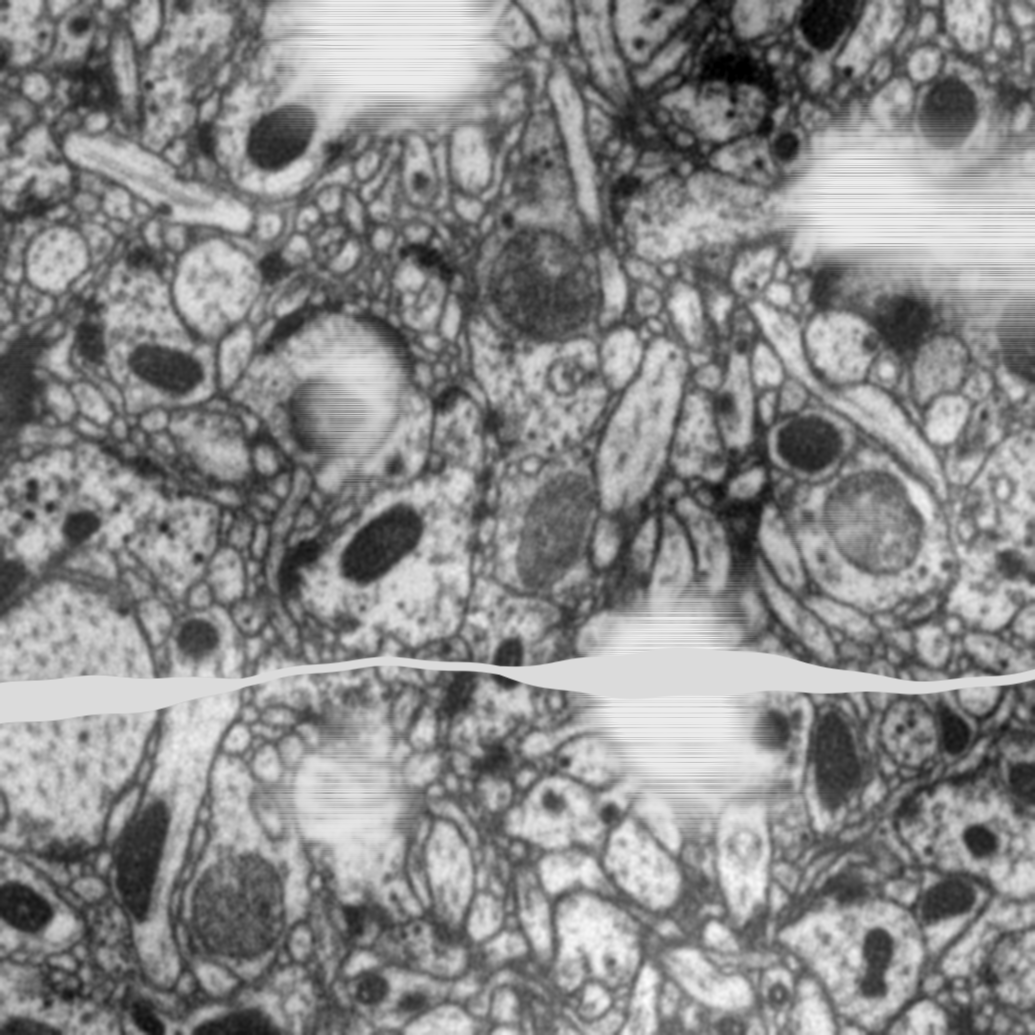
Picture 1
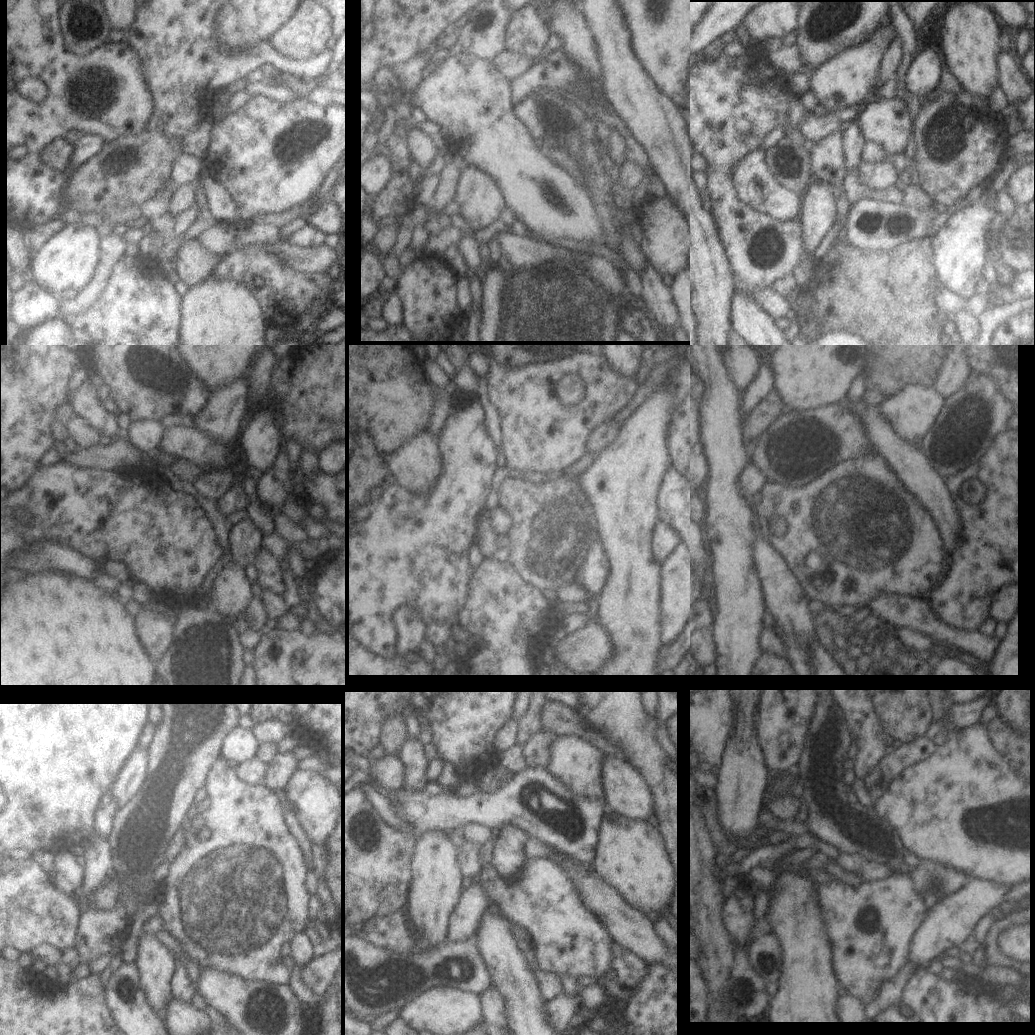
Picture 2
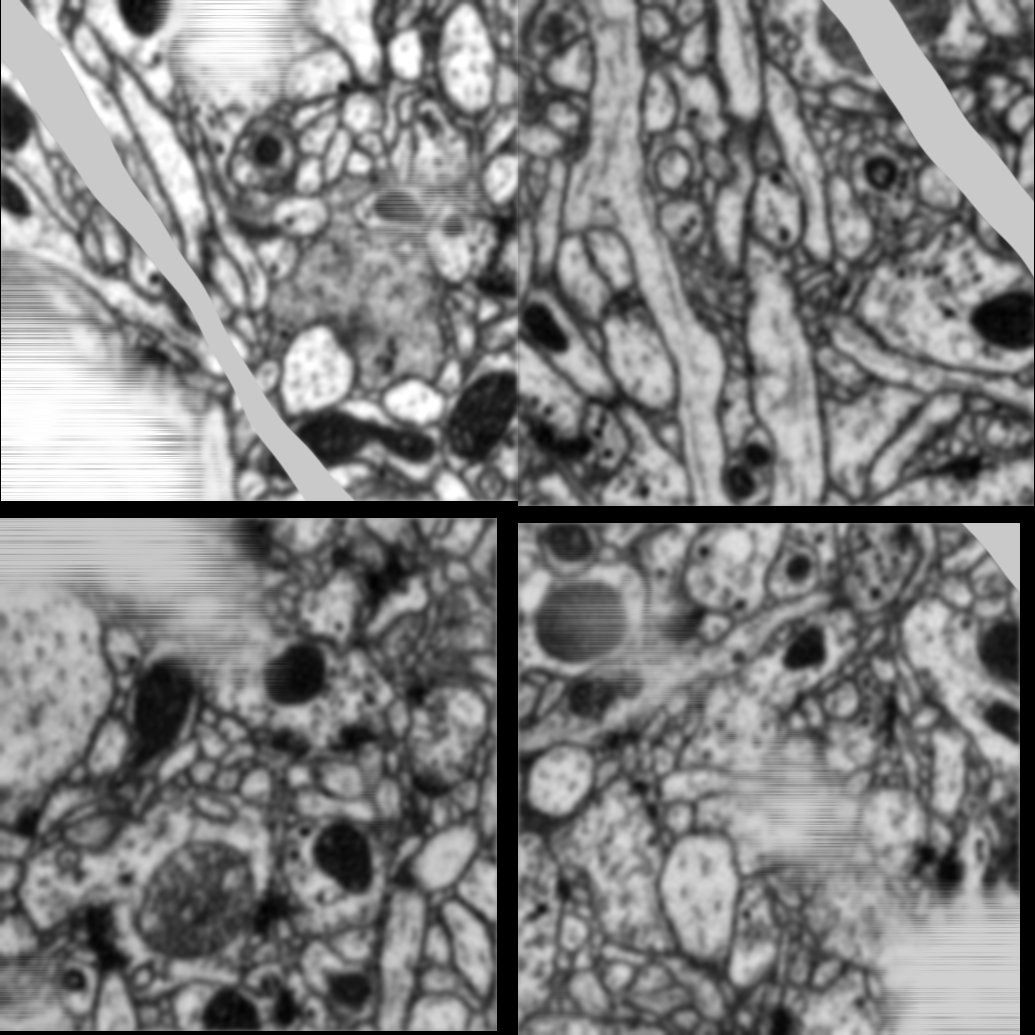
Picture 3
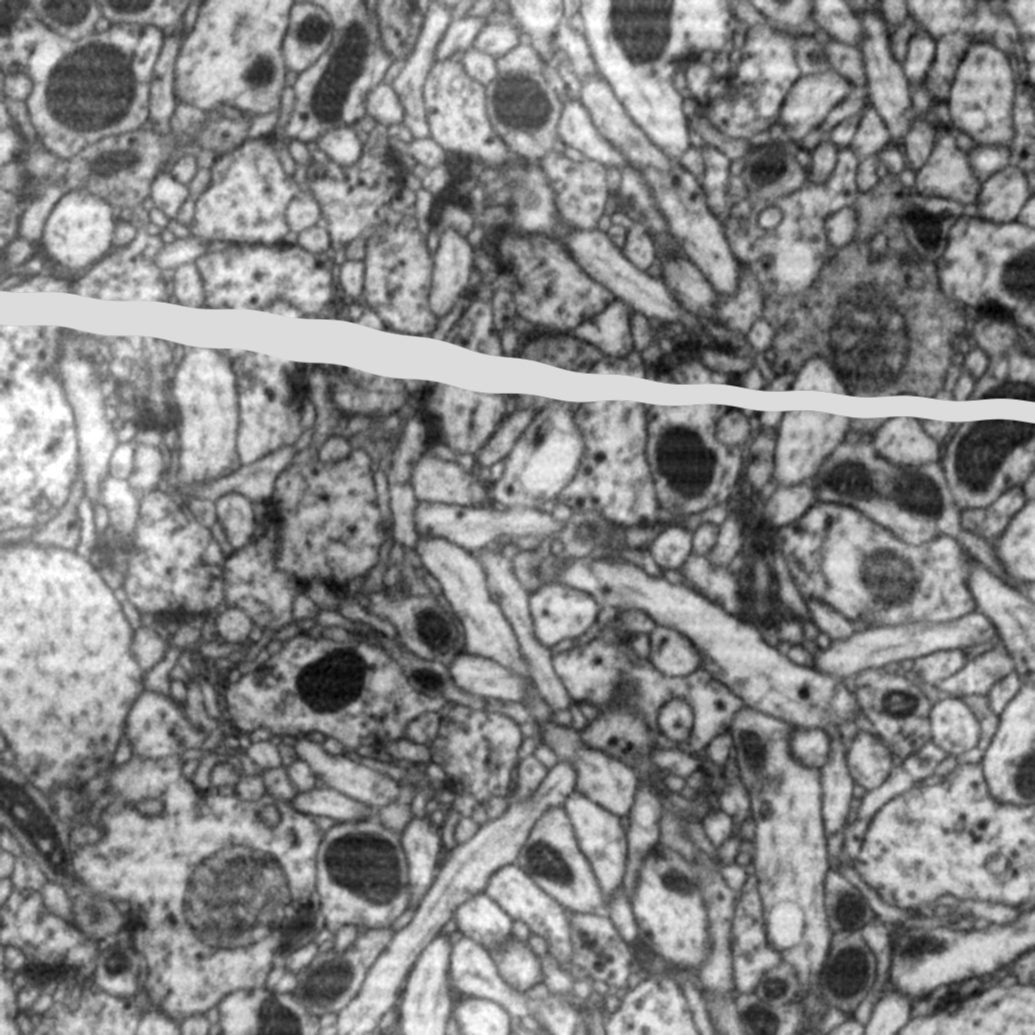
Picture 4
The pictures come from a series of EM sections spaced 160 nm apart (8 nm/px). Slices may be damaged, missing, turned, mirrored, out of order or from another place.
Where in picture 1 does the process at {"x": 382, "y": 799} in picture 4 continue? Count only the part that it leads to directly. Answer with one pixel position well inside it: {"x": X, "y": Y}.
{"x": 422, "y": 767}

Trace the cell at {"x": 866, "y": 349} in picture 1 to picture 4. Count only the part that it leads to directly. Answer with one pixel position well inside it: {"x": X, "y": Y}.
{"x": 816, "y": 423}

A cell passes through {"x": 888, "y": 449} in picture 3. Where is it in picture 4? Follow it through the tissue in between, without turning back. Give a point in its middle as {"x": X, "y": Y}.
{"x": 890, "y": 1013}

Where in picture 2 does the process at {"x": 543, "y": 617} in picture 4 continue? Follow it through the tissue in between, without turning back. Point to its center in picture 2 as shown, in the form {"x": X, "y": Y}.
{"x": 595, "y": 573}

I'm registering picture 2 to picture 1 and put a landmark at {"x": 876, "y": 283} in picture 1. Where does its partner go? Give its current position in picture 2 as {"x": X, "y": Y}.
{"x": 875, "y": 295}

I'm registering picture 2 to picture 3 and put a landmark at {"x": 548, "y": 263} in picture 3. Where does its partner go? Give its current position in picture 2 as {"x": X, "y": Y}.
{"x": 545, "y": 787}

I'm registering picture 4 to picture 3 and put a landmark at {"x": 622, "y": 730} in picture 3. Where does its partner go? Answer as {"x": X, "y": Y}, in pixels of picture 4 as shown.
{"x": 130, "y": 193}

